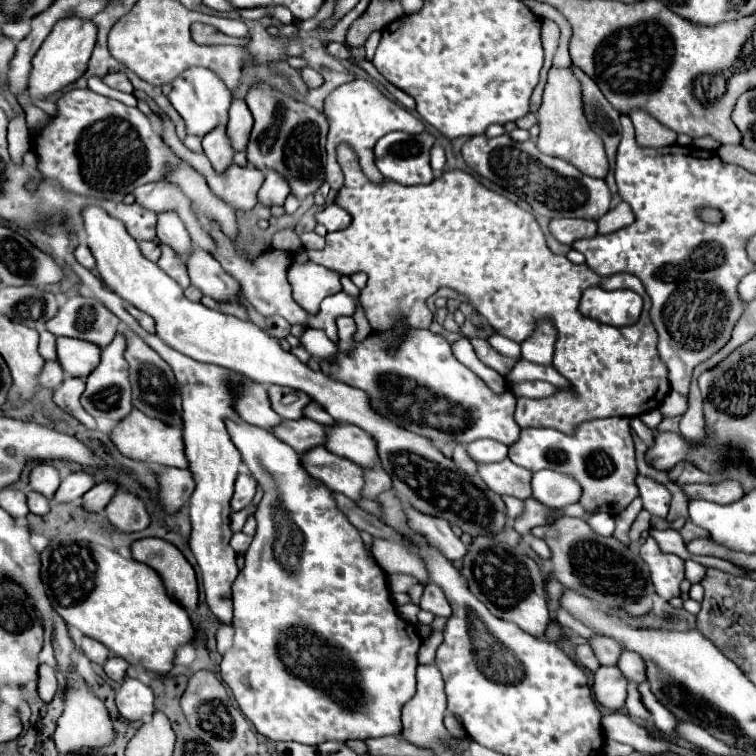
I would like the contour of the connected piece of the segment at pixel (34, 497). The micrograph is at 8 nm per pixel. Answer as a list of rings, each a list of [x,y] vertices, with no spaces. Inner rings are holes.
[[[28,491],[28,507],[34,515],[46,515],[50,511],[50,499],[44,497],[42,493]]]

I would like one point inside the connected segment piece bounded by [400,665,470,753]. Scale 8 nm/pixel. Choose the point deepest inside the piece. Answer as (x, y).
(423, 716)

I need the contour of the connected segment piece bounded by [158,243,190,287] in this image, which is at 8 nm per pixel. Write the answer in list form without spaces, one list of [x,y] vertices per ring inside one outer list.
[[[160,243],[160,249],[162,249],[162,257],[160,257],[160,261],[158,261],[158,267],[160,267],[162,271],[166,271],[172,279],[176,279],[182,287],[188,287],[190,281],[186,279],[186,271],[184,271],[184,267],[180,265],[176,253],[174,253],[172,249],[168,249],[164,243]]]

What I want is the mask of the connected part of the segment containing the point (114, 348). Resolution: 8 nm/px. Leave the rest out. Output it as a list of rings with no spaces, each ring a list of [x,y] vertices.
[[[114,339],[108,347],[102,349],[102,361],[100,365],[86,377],[86,391],[82,393],[82,407],[92,417],[108,417],[114,421],[124,419],[132,409],[132,387],[130,387],[130,371],[128,363],[122,357],[126,351],[126,339]]]

